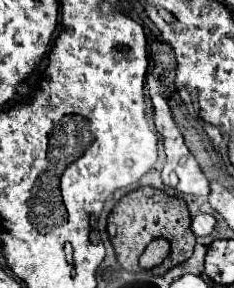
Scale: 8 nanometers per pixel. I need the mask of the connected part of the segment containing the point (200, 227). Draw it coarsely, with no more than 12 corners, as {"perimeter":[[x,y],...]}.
{"perimeter":[[196,215],[192,231],[196,237],[210,235],[214,229],[212,215]]}

